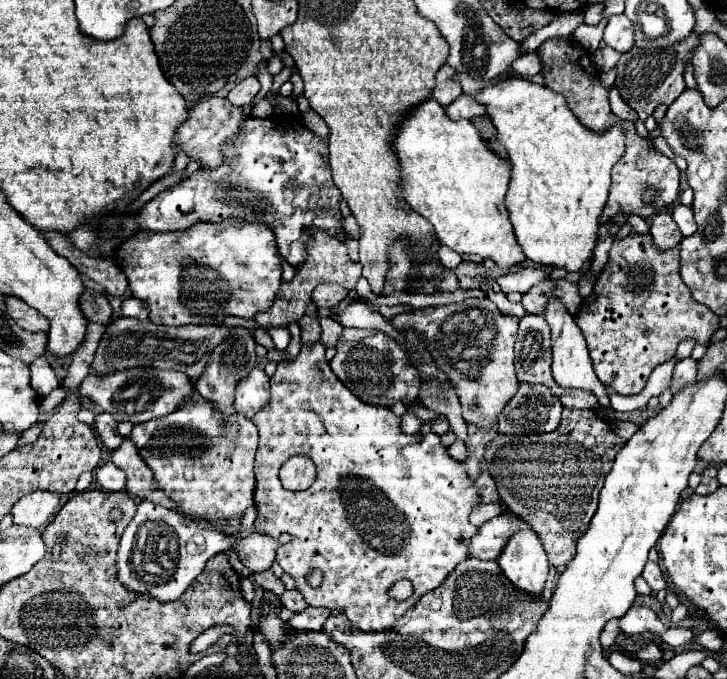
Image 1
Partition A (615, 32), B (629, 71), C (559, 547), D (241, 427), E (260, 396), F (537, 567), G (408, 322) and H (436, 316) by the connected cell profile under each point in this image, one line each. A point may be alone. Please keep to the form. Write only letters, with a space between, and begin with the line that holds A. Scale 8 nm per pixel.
A
B
C
D
E
F
G H

